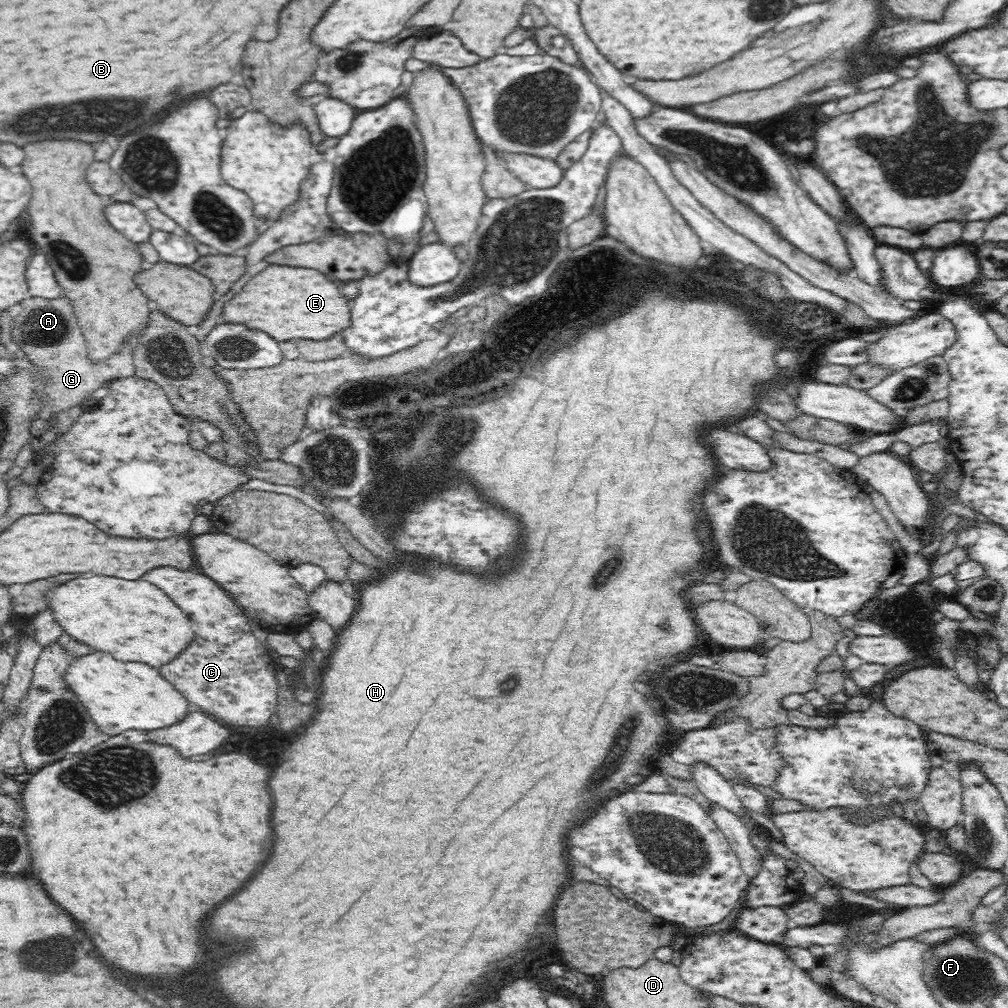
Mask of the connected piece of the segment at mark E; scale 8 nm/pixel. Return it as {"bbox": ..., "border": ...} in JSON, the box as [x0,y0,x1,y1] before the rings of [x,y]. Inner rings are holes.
{"bbox":[222,266,351,340],"border":[[[268,266],[264,272],[252,276],[248,284],[224,304],[222,317],[226,323],[246,324],[262,330],[274,340],[328,340],[351,326],[351,308],[340,288],[322,272],[310,268]],[[268,296],[268,300],[266,300]]]}

